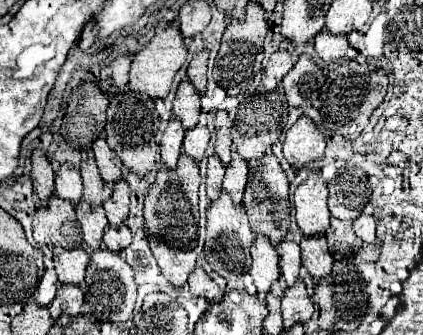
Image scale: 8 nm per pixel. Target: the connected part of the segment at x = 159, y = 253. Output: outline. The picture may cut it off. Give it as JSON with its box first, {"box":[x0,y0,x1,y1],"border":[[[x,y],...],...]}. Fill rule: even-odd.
{"box":[149,236,197,288],"border":[[[149,236],[149,246],[159,262],[159,268],[163,270],[165,278],[169,278],[169,282],[175,288],[181,288],[187,284],[187,276],[189,272],[195,268],[197,264],[197,252],[191,250],[179,250],[179,248],[171,248],[167,246],[167,242],[163,242],[163,238],[159,236]]]}

